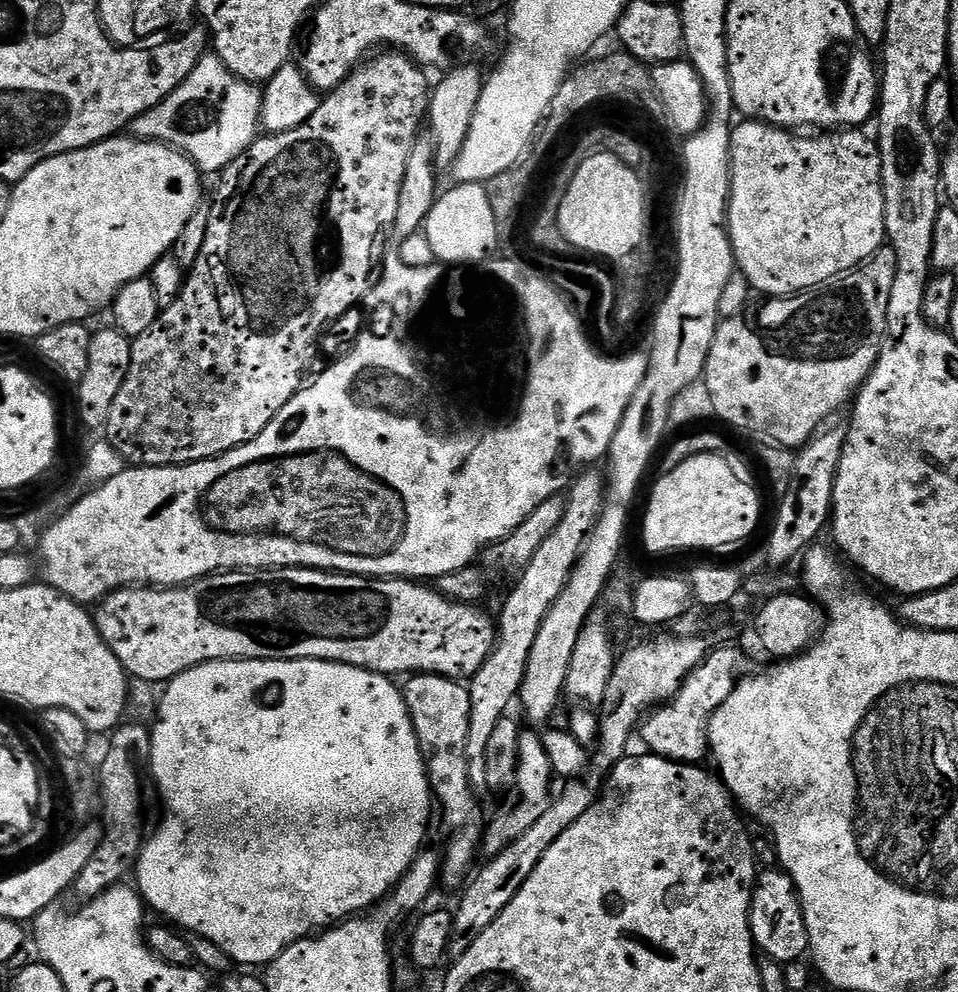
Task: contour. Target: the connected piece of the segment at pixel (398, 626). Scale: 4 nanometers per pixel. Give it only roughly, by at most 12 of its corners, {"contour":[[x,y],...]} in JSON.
{"contour":[[318,568],[125,586],[129,677],[333,660],[471,681],[498,624],[411,578]]}

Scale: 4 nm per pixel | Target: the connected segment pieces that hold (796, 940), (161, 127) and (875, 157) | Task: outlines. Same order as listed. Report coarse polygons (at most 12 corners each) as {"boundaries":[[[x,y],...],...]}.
{"boundaries":[[[783,870],[757,875],[752,943],[788,966],[809,951],[800,892]],[[206,54],[132,121],[220,174],[258,139],[257,85]],[[732,130],[728,237],[787,298],[885,247],[877,141]]]}

